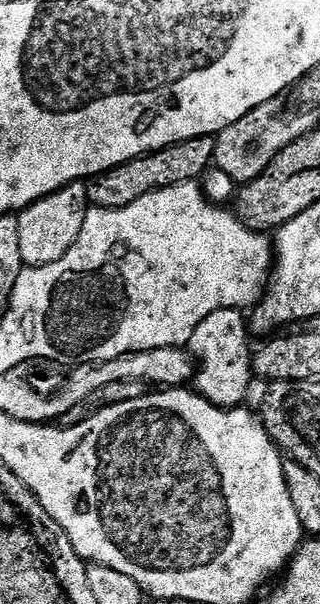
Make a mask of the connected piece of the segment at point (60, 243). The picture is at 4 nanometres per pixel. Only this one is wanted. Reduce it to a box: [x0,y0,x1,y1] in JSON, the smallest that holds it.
[17,181,91,269]

